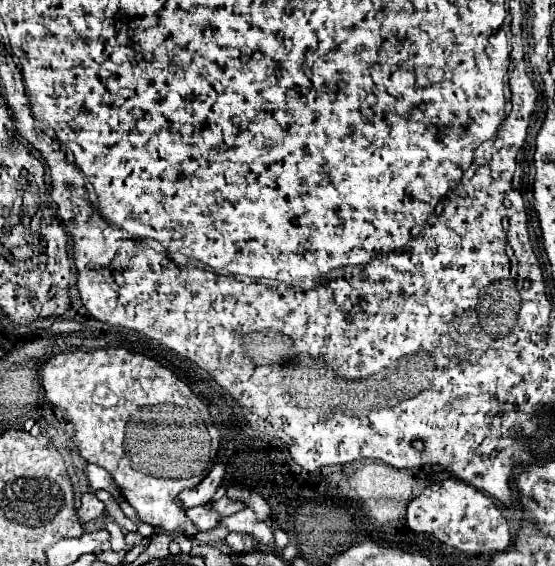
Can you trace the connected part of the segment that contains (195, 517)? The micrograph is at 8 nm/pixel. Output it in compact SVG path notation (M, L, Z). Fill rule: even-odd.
M204 504L204 506L196 506L196 508L188 510L186 516L192 520L192 524L196 526L196 530L200 530L200 532L214 528L216 522L220 520L218 514L212 514L212 510L208 510L208 504Z

